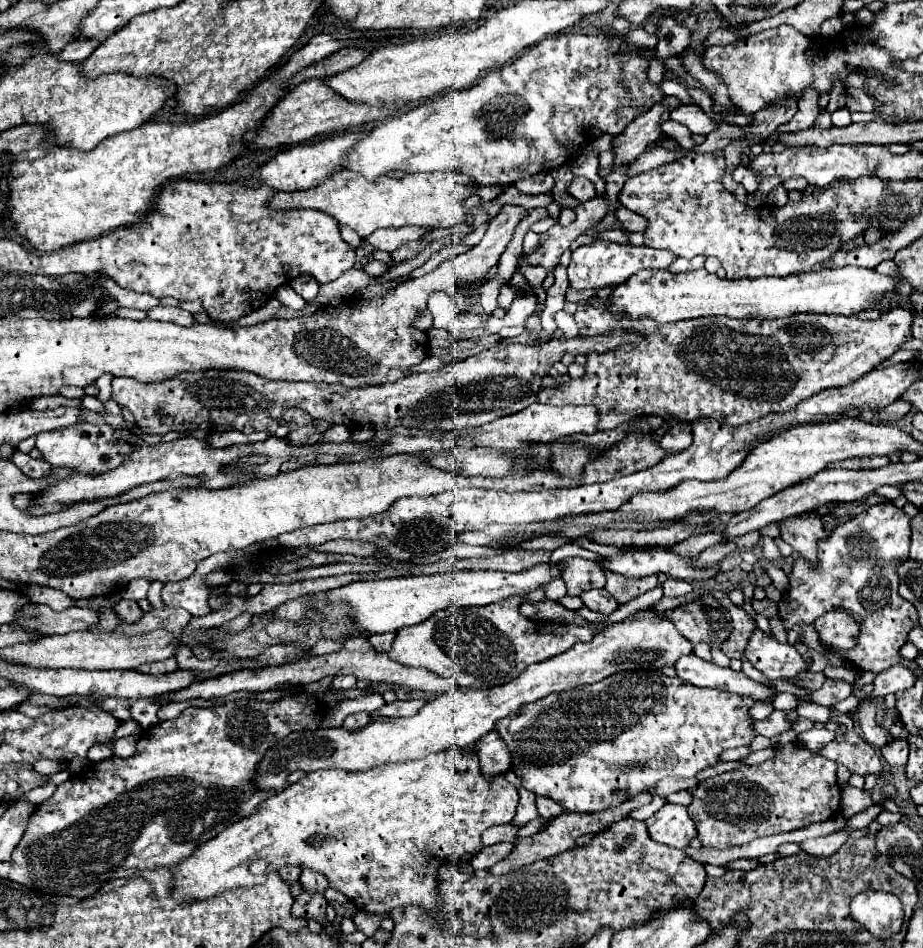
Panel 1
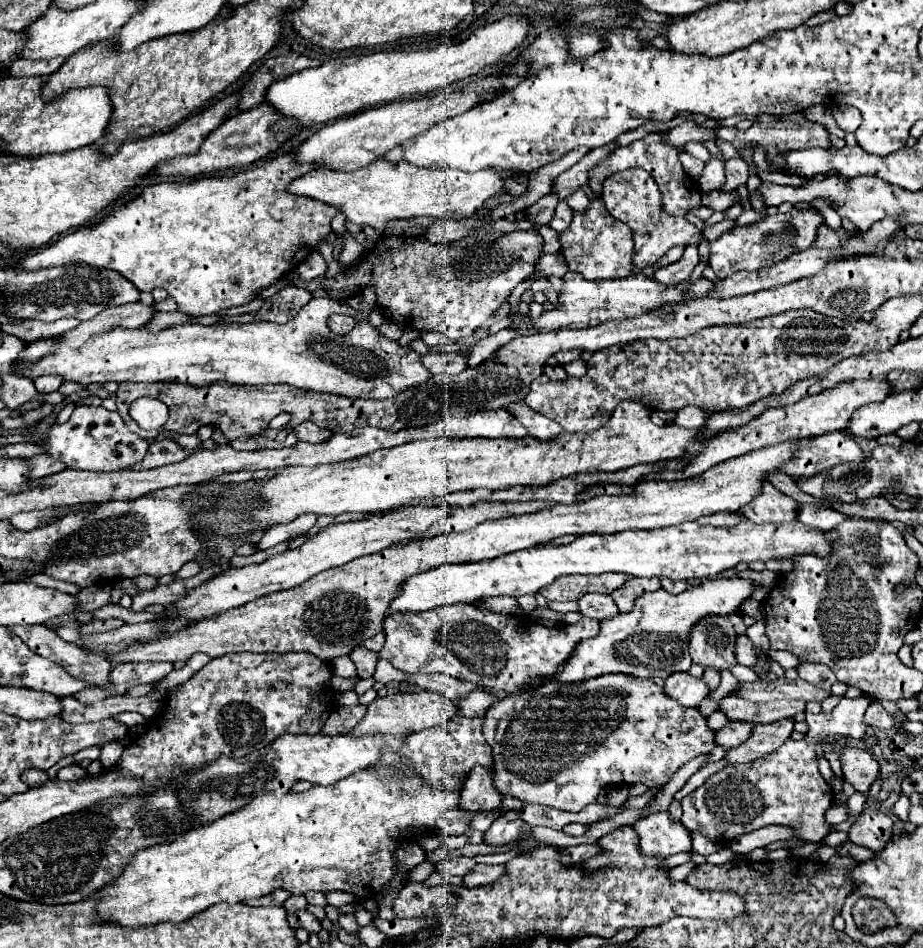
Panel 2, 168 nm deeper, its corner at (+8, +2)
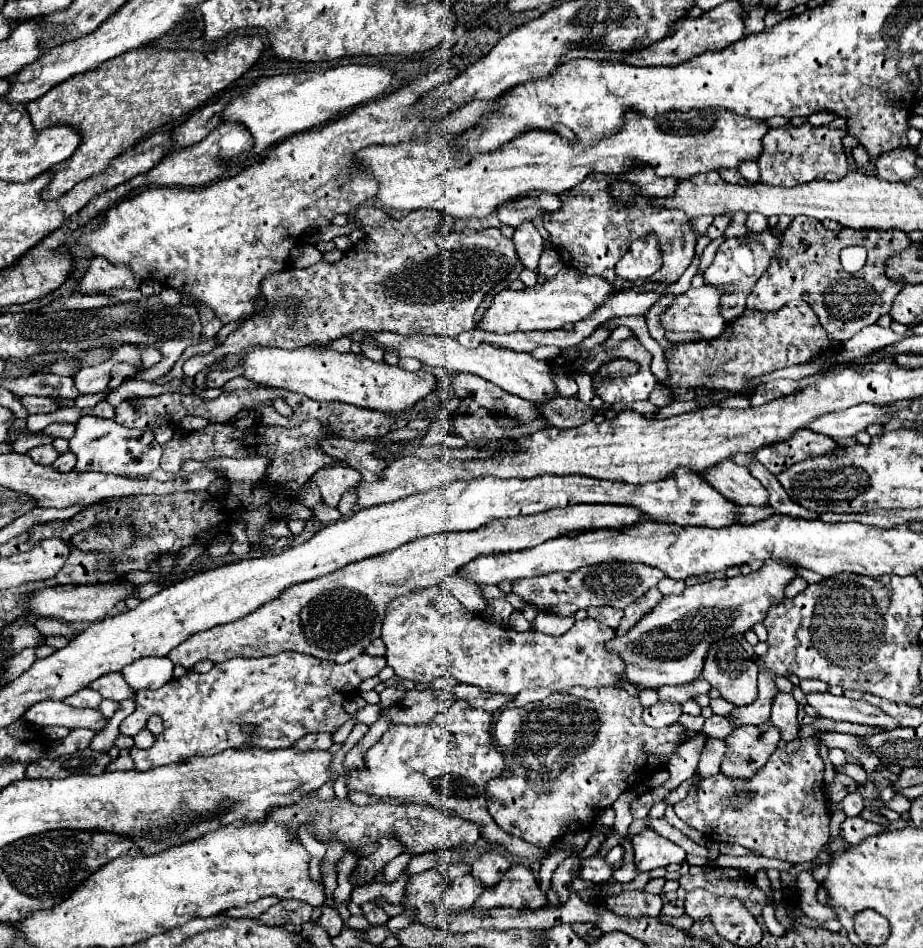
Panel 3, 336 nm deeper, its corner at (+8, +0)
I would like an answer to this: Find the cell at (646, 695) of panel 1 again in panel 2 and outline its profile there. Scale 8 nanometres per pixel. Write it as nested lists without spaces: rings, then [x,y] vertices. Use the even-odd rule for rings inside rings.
[[[603,675],[581,683],[547,681],[523,693],[513,713],[499,719],[493,737],[493,783],[501,795],[515,797],[523,803],[549,805],[563,811],[581,811],[597,801],[603,789],[643,783],[647,787],[663,787],[671,775],[689,759],[711,753],[715,733],[707,727],[707,719],[697,709],[687,709],[669,699],[651,679],[631,675]]]

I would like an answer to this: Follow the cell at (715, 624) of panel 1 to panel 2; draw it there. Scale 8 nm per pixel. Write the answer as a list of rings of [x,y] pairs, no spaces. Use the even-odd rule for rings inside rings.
[[[711,615],[699,621],[691,631],[689,653],[693,663],[703,669],[731,669],[735,659],[735,629],[727,617]]]

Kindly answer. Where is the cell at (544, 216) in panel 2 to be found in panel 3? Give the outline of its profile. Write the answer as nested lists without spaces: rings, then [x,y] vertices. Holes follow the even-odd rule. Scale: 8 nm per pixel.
[[[523,221],[515,229],[515,235],[511,239],[515,241],[515,247],[519,251],[519,259],[521,259],[523,267],[537,269],[539,257],[541,257],[541,251],[543,251],[543,237],[535,229],[535,225],[531,221]]]

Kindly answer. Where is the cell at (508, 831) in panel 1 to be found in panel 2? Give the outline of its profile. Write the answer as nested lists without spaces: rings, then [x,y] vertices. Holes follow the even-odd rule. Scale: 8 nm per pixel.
[[[423,861],[423,863],[419,863],[413,871],[411,871],[411,881],[423,881],[423,879],[427,879],[431,873],[435,871],[435,863],[431,863],[431,861]]]

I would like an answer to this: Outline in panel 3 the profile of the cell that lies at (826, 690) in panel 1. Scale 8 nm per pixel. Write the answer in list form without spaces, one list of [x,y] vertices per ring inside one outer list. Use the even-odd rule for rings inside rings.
[[[711,715],[711,717],[705,721],[703,733],[705,733],[707,737],[725,739],[725,737],[731,735],[733,729],[737,729],[737,725],[731,721],[729,715]]]

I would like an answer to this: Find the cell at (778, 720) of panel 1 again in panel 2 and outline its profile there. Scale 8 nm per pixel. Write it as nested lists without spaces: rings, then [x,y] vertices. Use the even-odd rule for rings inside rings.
[[[739,721],[727,723],[725,727],[721,727],[721,729],[715,733],[715,743],[717,743],[719,747],[725,747],[725,749],[739,747],[741,743],[745,743],[745,741],[749,739],[753,727],[755,727],[753,723],[739,723]]]

